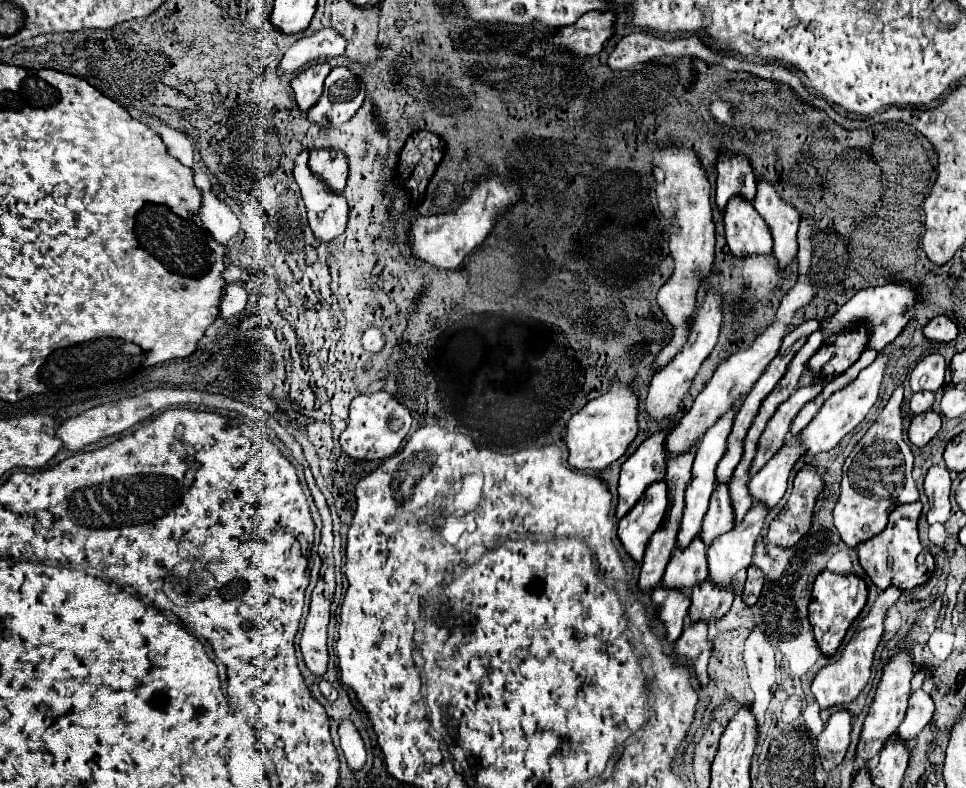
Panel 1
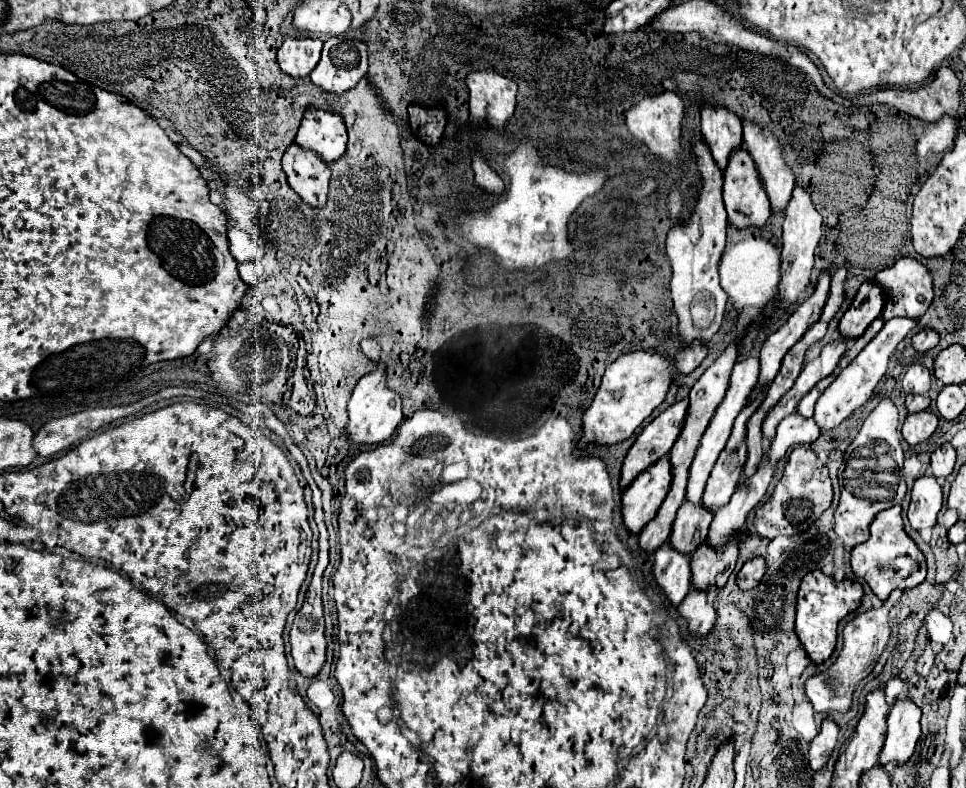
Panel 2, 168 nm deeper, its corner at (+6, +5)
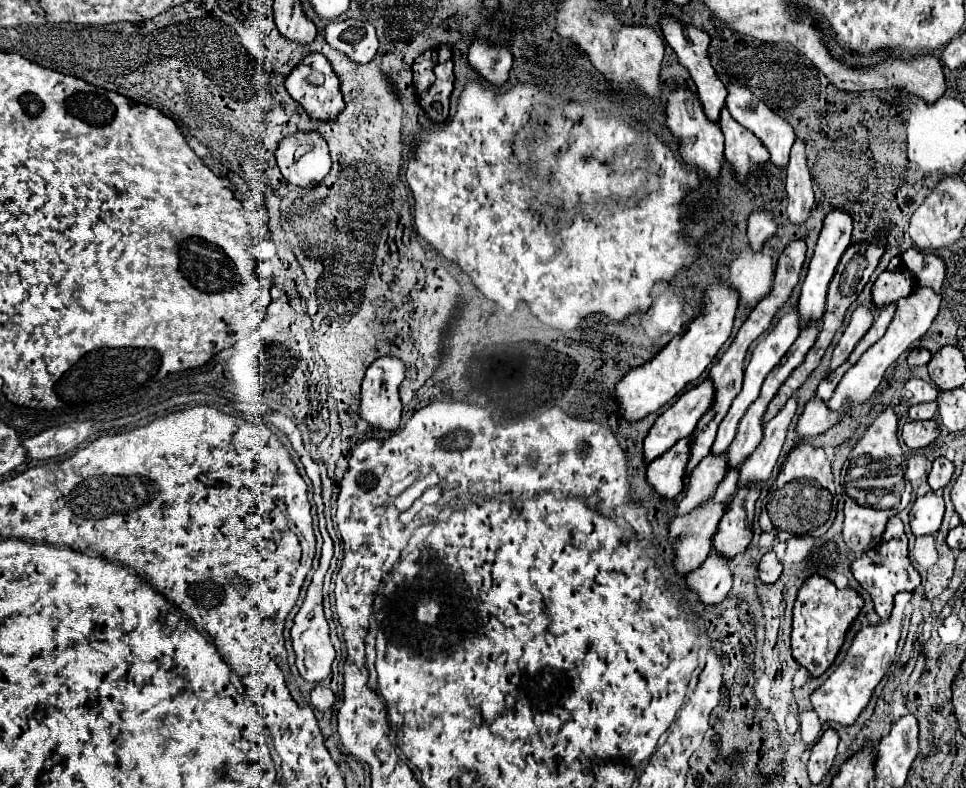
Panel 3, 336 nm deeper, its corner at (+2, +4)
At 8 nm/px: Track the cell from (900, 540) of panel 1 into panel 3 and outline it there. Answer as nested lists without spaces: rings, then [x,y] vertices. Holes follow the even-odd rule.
[[[893,516],[887,522],[887,530],[885,530],[885,534],[881,538],[881,544],[875,546],[873,552],[869,550],[861,558],[857,558],[851,564],[851,572],[853,572],[855,580],[869,592],[879,618],[889,620],[891,608],[893,608],[893,596],[897,592],[911,592],[921,584],[919,572],[911,566],[909,556],[907,556],[907,536],[905,536],[903,522],[901,522],[899,516]]]

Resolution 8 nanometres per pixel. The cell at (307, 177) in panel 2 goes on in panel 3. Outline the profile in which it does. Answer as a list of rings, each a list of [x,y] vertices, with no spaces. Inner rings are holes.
[[[317,130],[295,132],[279,140],[275,150],[281,174],[295,186],[317,186],[331,170],[327,142]]]

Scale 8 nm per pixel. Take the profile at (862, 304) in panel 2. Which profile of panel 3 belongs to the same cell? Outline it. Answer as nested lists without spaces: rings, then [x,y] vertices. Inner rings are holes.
[[[895,256],[887,270],[873,284],[873,304],[885,306],[909,296],[915,288],[915,276],[905,268],[901,256]]]

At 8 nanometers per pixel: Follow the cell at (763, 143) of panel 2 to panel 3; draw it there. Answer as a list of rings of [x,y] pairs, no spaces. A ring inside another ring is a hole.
[[[727,84],[727,108],[731,112],[731,116],[745,126],[747,130],[751,130],[763,144],[765,148],[771,152],[771,162],[777,168],[783,168],[789,160],[789,152],[791,152],[791,144],[795,142],[795,132],[791,128],[791,124],[781,118],[775,110],[771,110],[763,100],[751,100],[751,92],[739,84]]]

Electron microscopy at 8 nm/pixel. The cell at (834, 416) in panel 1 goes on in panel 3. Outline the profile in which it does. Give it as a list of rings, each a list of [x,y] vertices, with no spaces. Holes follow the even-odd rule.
[[[917,288],[915,294],[911,294],[907,298],[901,298],[897,302],[897,312],[895,312],[889,328],[887,328],[885,336],[875,346],[871,346],[859,358],[859,362],[855,366],[851,366],[851,370],[843,376],[843,380],[839,382],[833,398],[829,400],[829,406],[837,410],[837,408],[841,408],[843,402],[849,402],[851,406],[863,404],[875,392],[875,388],[879,386],[879,382],[881,382],[885,370],[889,368],[889,364],[893,364],[911,346],[911,342],[919,340],[929,330],[931,322],[935,320],[937,312],[939,312],[939,304],[941,304],[941,294],[933,292],[931,288]],[[845,396],[849,396],[849,398],[845,398]]]

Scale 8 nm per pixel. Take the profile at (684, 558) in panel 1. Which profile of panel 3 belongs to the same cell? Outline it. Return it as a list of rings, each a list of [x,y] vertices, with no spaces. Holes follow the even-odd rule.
[[[709,452],[709,456],[705,456],[689,474],[685,496],[679,502],[679,514],[691,512],[691,508],[697,508],[699,504],[703,504],[703,500],[711,496],[715,484],[723,480],[725,472],[727,472],[727,456],[725,454],[713,456]]]

